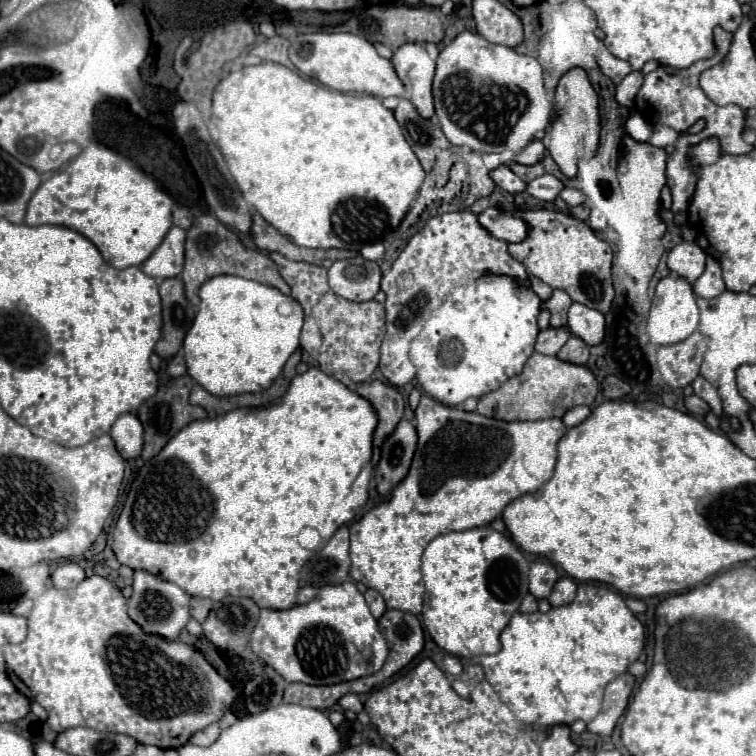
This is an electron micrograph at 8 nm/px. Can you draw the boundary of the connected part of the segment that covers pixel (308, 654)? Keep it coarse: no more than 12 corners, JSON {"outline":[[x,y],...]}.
{"outline":[[354,582],[264,608],[252,652],[286,682],[374,674],[388,644]]}

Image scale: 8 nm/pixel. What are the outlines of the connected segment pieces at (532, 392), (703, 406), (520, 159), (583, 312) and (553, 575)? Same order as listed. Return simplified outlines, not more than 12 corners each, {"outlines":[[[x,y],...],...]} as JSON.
{"outlines":[[[534,352],[520,376],[478,400],[498,420],[542,420],[590,406],[586,366]],[[688,396],[686,408],[696,416],[706,416],[710,406],[698,396]],[[540,140],[528,144],[514,158],[516,164],[534,166],[544,158],[545,147]],[[582,304],[568,310],[568,328],[588,346],[604,342],[604,314]],[[550,562],[530,564],[530,594],[548,598],[558,572]]]}

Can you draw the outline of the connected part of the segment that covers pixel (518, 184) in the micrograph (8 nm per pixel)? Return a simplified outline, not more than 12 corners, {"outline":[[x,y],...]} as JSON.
{"outline":[[510,166],[490,170],[490,178],[502,190],[524,192],[526,182]]}

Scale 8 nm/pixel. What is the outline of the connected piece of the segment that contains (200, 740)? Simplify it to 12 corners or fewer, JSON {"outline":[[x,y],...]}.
{"outline":[[214,723],[191,736],[189,742],[198,746],[213,744],[220,735]]}

